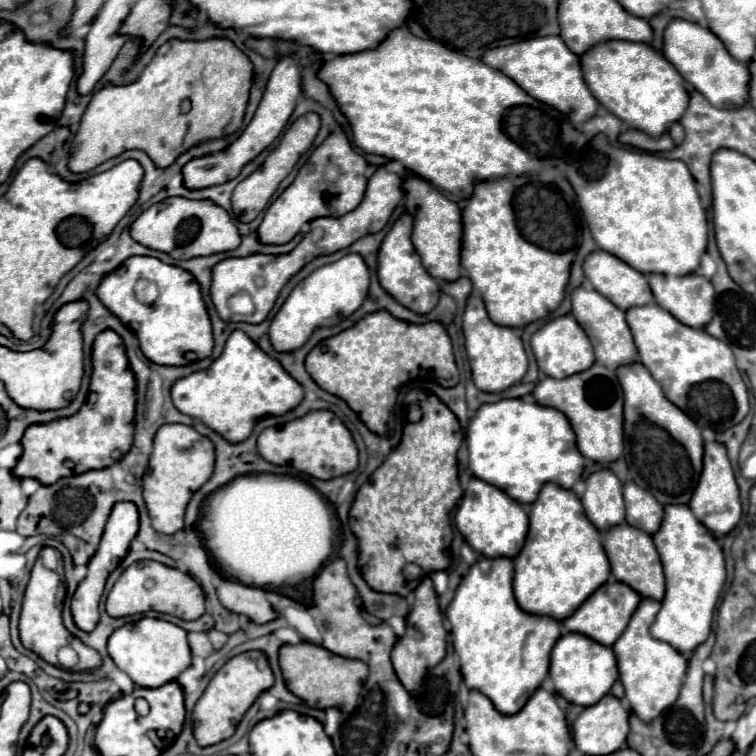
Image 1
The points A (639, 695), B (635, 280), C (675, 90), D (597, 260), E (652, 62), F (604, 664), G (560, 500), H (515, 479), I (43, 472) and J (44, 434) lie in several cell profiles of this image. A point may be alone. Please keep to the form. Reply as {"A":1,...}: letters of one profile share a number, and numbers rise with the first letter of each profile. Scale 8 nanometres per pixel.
{"A":1,"B":2,"C":3,"D":2,"E":3,"F":4,"G":5,"H":6,"I":7,"J":7}

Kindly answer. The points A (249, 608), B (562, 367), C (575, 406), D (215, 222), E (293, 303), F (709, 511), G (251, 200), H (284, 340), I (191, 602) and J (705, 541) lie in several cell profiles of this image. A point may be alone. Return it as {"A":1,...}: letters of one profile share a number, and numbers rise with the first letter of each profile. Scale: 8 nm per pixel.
{"A":1,"B":2,"C":3,"D":4,"E":5,"F":6,"G":7,"H":5,"I":8,"J":9}

